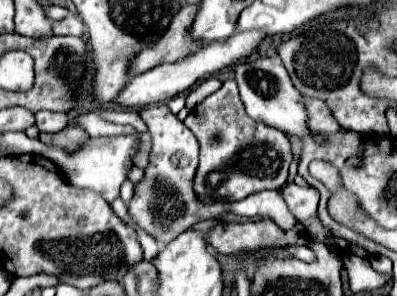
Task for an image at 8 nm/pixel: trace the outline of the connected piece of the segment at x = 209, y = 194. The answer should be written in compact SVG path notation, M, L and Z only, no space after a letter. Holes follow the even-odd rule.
M234 79L224 81L216 93L196 107L196 111L190 111L184 125L200 143L200 165L192 187L202 203L234 203L256 191L280 189L286 183L292 159L288 137L246 115ZM216 135L220 135L220 141L214 141Z

